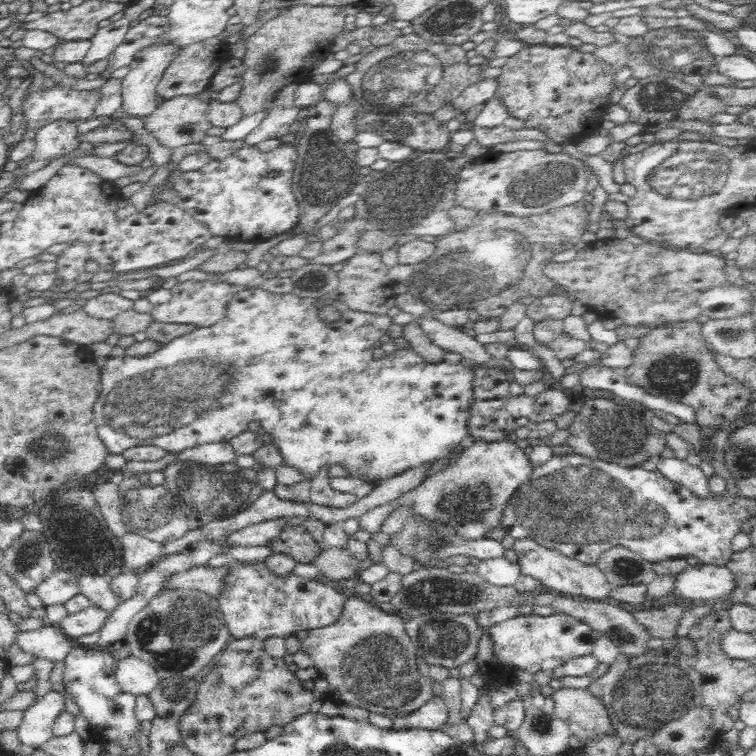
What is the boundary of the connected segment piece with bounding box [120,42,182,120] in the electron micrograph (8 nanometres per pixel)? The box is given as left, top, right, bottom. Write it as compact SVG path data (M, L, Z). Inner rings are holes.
M157 44L140 50L129 61L129 72L122 79L122 103L120 111L144 120L156 110L158 95L157 84L163 72L182 46Z

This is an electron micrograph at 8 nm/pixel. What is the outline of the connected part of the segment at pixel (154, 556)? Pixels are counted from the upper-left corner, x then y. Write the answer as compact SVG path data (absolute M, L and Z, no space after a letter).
M127 532L120 538L122 543L122 568L133 571L135 568L146 568L156 564L164 557L161 543L140 536L138 533Z

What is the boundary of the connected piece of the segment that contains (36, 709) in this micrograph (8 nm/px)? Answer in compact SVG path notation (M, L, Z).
M48 692L25 712L21 725L17 728L19 740L32 747L40 748L53 737L53 726L60 712L65 711L62 693Z

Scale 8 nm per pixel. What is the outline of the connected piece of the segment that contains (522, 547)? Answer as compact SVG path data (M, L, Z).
M528 538L515 540L512 548L516 553L516 562L521 574L534 577L556 594L566 592L566 594L578 596L581 600L603 601L613 589L604 573L596 565L585 565L577 560L571 560L563 554L543 548L536 541Z

